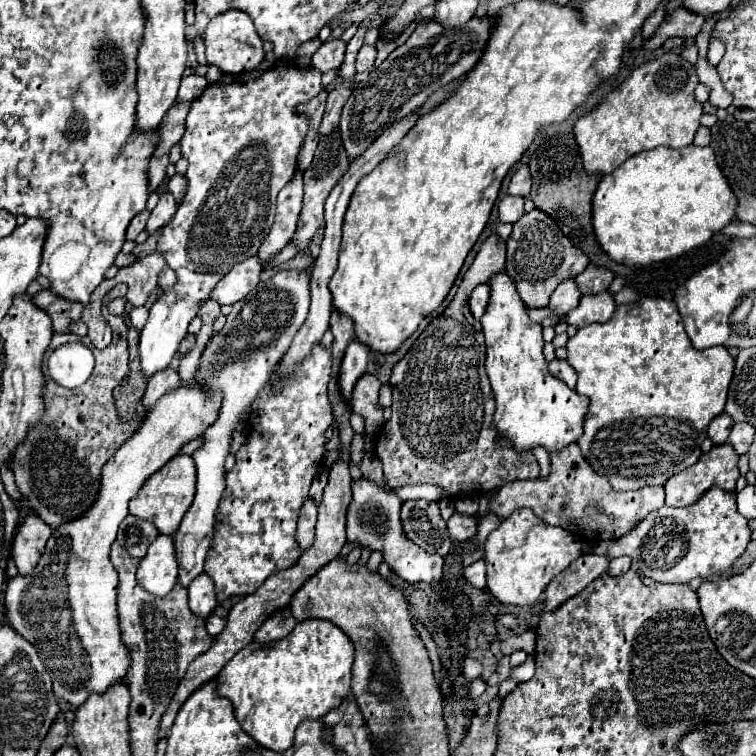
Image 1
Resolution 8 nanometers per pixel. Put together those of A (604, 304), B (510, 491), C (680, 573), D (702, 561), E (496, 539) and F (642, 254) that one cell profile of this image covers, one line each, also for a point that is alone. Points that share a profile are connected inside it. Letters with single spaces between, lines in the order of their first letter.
A
B
C D
E
F

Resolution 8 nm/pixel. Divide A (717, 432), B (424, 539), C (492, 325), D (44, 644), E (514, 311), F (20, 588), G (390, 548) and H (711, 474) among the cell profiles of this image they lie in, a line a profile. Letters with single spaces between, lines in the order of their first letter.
A
B
C E
D F
G
H

